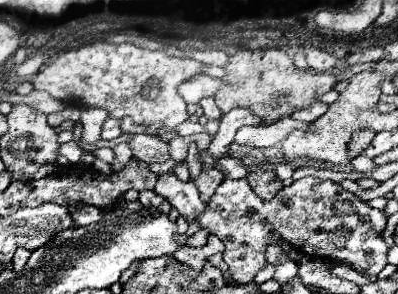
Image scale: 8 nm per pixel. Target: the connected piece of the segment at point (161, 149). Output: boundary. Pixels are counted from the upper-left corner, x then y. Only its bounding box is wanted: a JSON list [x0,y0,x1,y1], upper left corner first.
[130,135,170,163]

